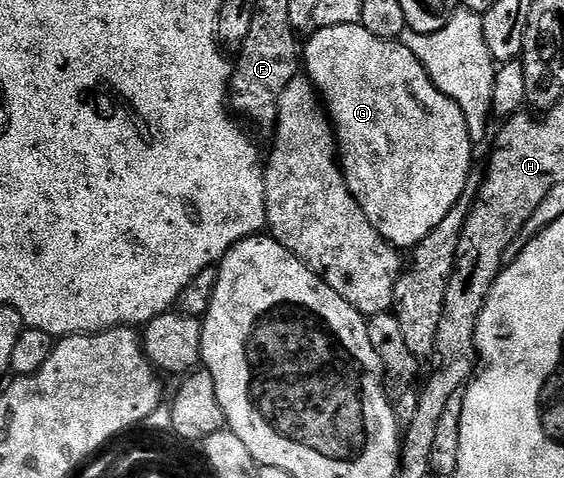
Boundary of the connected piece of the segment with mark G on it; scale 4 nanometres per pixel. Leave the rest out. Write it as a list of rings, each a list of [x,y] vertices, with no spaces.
[[[359,23],[320,27],[313,33],[314,35],[307,42],[305,39],[304,42],[304,74],[313,82],[315,90],[318,91],[321,101],[324,103],[330,125],[334,127],[336,154],[340,159],[342,175],[346,177],[346,183],[352,196],[360,204],[364,216],[368,216],[372,228],[376,228],[376,232],[380,232],[384,241],[399,251],[409,251],[417,246],[428,232],[432,232],[440,224],[440,220],[444,220],[444,216],[448,216],[448,212],[455,203],[463,199],[462,192],[466,188],[466,181],[470,178],[470,161],[474,158],[474,146],[470,143],[472,132],[468,128],[468,120],[464,116],[460,104],[456,104],[456,100],[452,100],[436,88],[436,84],[428,76],[428,72],[420,64],[420,60],[416,60],[414,53],[402,45],[401,41],[372,36],[372,32],[365,30]]]

